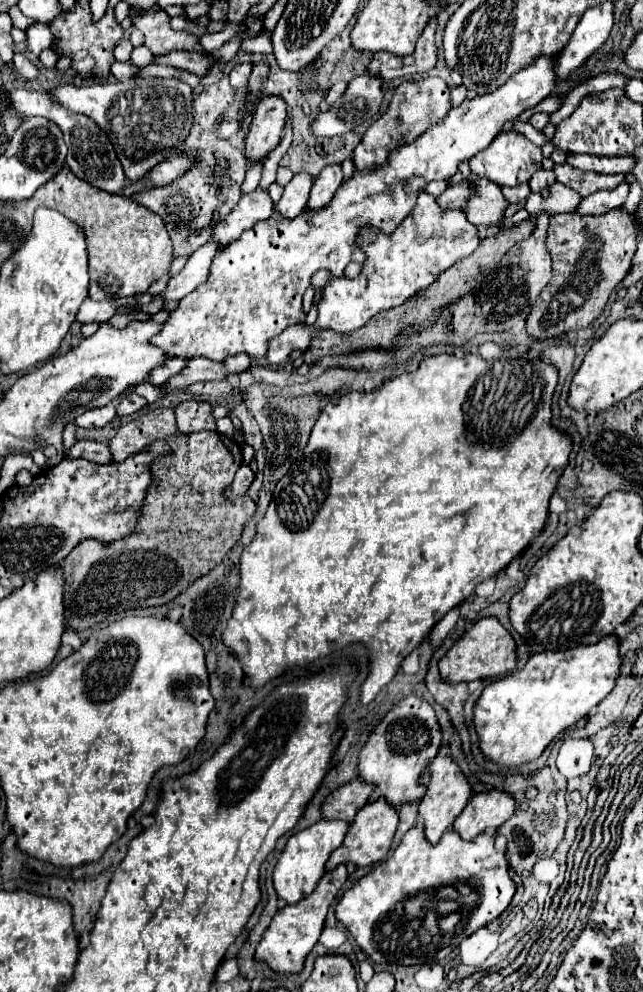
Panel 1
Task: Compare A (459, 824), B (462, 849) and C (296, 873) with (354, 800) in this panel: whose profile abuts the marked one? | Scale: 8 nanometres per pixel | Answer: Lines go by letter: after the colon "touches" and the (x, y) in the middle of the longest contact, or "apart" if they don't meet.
A: apart
B: apart
C: touches (336, 819)

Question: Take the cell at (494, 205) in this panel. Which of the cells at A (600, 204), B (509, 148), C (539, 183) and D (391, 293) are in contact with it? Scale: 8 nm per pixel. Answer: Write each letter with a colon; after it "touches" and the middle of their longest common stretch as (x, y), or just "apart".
A: apart
B: touches (488, 180)
C: apart
D: touches (469, 220)

